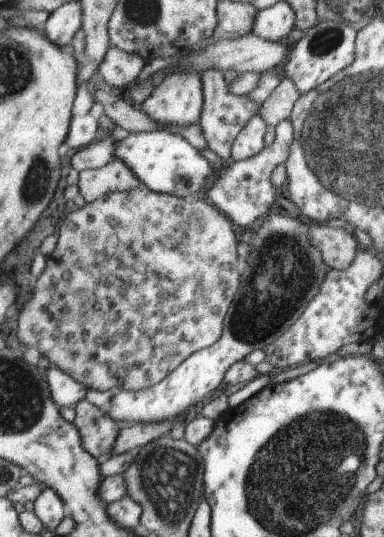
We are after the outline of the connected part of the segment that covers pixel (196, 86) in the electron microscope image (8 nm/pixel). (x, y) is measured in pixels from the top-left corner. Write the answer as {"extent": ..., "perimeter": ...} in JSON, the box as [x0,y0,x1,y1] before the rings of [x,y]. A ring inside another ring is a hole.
{"extent":[142,69,203,135],"perimeter":[[[191,69],[170,73],[142,104],[143,112],[158,125],[167,127],[179,135],[181,129],[199,123],[203,108],[203,89],[200,75]]]}

